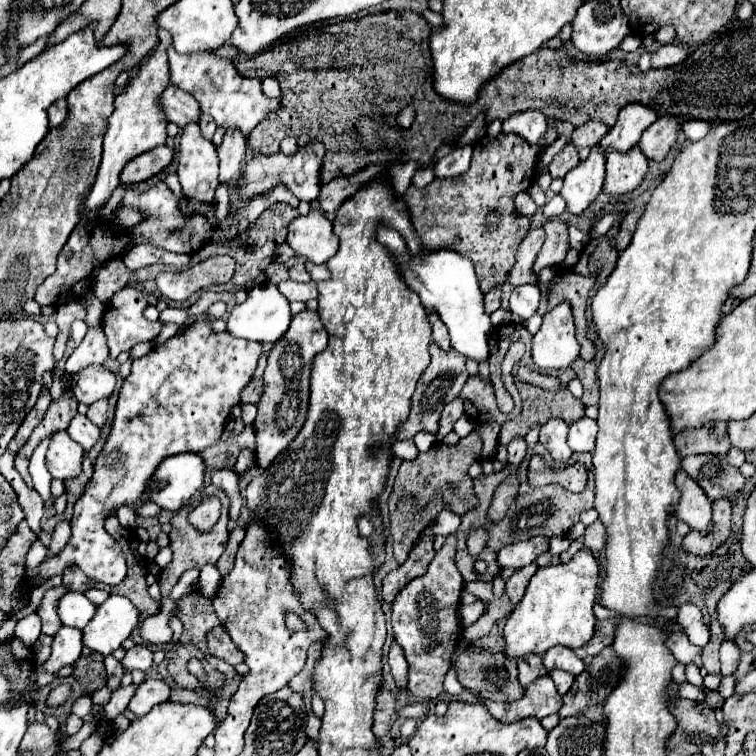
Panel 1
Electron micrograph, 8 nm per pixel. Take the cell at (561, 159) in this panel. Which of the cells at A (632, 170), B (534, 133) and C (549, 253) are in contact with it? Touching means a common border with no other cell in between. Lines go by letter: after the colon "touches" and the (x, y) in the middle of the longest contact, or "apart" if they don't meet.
A: apart
B: apart
C: apart

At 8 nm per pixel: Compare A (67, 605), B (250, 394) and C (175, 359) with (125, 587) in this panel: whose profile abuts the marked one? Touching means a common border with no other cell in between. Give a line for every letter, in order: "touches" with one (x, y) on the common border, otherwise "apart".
A: touches (77, 591)
B: apart
C: touches (122, 552)

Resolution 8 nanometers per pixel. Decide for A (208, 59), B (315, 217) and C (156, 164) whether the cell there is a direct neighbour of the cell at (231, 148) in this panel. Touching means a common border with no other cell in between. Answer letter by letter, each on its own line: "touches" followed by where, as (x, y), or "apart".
A: touches (237, 131)
B: apart
C: apart

